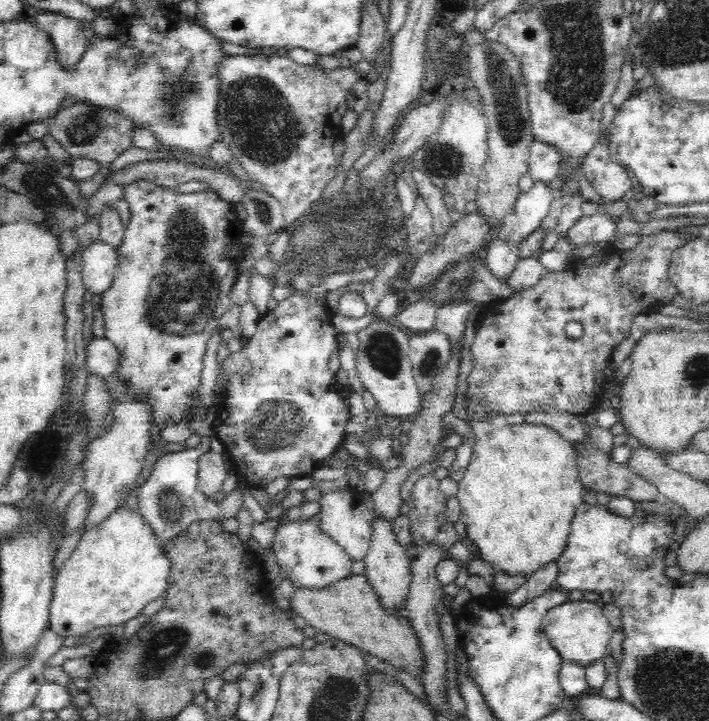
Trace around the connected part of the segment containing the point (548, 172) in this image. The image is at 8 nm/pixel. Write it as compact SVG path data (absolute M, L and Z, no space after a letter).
M534 142L529 146L527 154L527 172L535 184L548 186L561 170L559 154L541 142Z

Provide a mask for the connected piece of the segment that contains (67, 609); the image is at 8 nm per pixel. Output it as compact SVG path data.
M134 498L122 503L100 526L81 537L70 558L58 572L47 604L50 626L62 636L78 636L97 626L126 623L142 613L144 607L167 588L171 562L170 557L164 553L163 541L152 524L140 513Z

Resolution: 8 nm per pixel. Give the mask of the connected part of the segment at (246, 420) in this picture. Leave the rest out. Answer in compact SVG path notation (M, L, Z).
M302 293L290 294L290 296L280 302L273 311L268 310L264 316L260 316L256 324L256 334L249 338L246 346L236 354L229 355L220 370L228 374L228 384L224 386L225 390L220 395L223 402L222 412L214 421L214 432L217 438L221 441L224 446L225 454L229 459L229 462L240 478L240 483L244 483L246 486L263 488L268 485L271 481L280 477L288 479L297 478L300 476L311 476L314 470L328 461L330 455L332 455L337 449L342 447L343 441L346 435L346 426L348 421L346 418L346 397L343 392L343 387L337 385L336 373L330 369L330 355L338 347L336 339L337 333L331 323L331 315L325 311L324 303L308 303Z

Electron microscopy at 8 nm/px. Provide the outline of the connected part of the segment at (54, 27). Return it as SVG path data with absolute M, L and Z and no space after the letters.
M48 12L37 14L32 23L52 43L57 67L65 74L72 76L78 70L82 56L87 50L86 39L83 36L83 28L86 24Z

